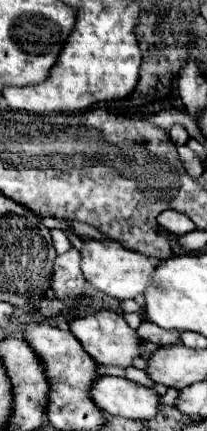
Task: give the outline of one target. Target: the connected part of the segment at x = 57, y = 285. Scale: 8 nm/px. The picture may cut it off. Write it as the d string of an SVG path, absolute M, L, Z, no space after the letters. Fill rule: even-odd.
M74 247L68 253L56 255L50 289L62 301L76 301L84 289L84 275L80 271L80 251Z

